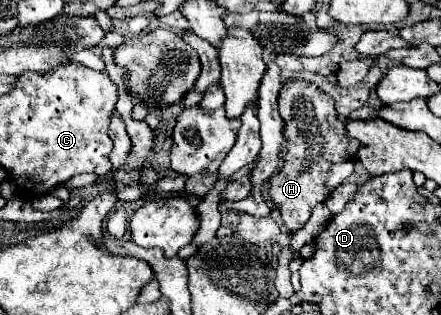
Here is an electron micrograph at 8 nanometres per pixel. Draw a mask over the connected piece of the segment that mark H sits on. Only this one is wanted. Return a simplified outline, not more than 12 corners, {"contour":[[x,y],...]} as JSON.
{"contour":[[295,78],[279,92],[287,152],[265,194],[291,232],[355,160],[333,98]]}

